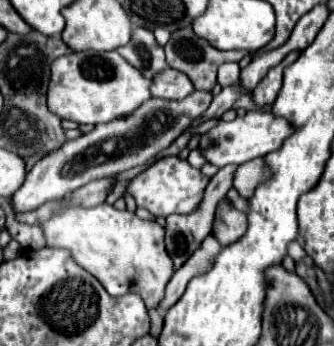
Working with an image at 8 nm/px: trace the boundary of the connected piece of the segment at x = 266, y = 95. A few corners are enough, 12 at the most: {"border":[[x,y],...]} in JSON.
{"border":[[300,51],[288,53],[256,85],[252,99],[258,105],[274,103],[284,67],[298,59]]}

